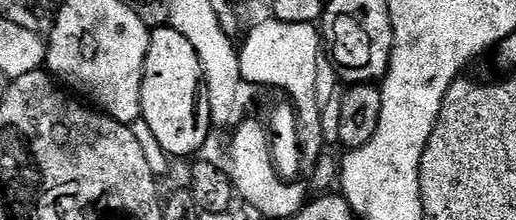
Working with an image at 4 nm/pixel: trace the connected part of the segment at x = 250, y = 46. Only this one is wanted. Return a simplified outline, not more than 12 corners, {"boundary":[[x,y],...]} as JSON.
{"boundary":[[267,19],[241,42],[249,85],[286,85],[314,145],[340,83],[314,25]]}

